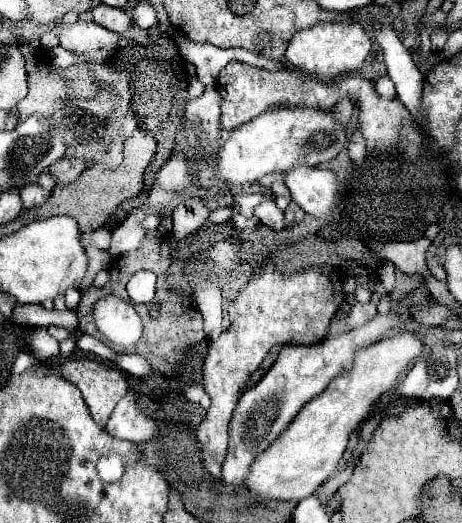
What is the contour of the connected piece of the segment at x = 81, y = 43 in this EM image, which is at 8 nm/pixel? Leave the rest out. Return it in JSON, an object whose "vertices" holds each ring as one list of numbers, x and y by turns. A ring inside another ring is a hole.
{"vertices":[[77,21,69,27,63,27,59,33,59,45,73,53,89,53,101,47,119,47,121,37,105,27,99,27,93,21]]}

